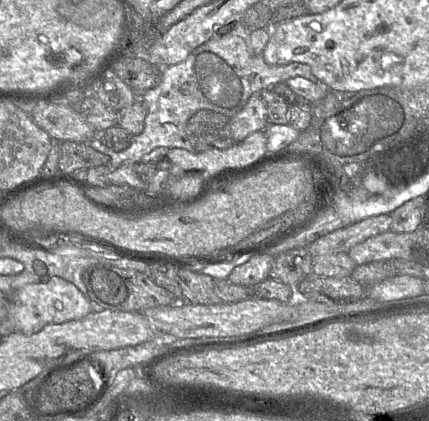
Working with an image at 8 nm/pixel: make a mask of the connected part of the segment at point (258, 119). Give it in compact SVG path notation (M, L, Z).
M260 94L251 96L244 108L230 120L231 133L236 143L255 132L264 131L267 126L267 108Z

